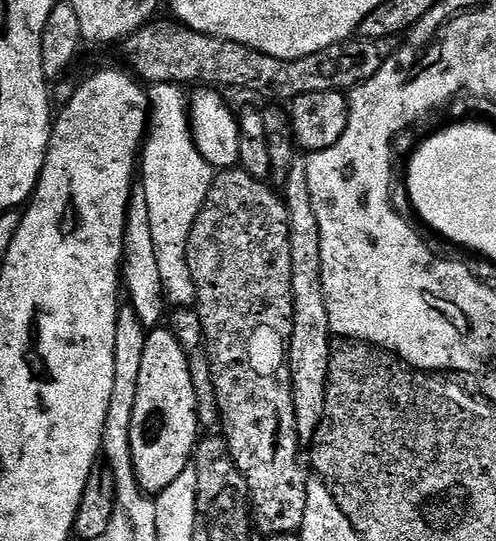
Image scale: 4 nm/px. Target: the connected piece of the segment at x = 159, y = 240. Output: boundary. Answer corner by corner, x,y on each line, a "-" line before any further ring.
154,84
147,89
150,109
148,130
138,161
138,176
146,190
150,209
150,230
158,257
162,290
165,301
173,309
192,308
196,303
190,262
186,262
186,242
190,242
190,230
206,202
206,194
214,179
214,169
202,154
198,154
198,146
192,137
190,100
186,94
184,97
184,92
185,89
178,84

